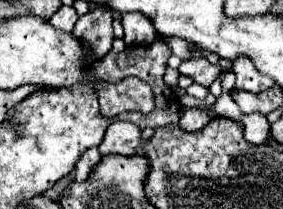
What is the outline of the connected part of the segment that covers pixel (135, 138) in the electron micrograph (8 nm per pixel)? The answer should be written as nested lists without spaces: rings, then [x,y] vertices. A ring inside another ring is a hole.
[[[115,121],[107,127],[105,137],[99,145],[101,155],[117,153],[117,155],[135,155],[141,145],[141,131],[137,125],[129,121]]]

